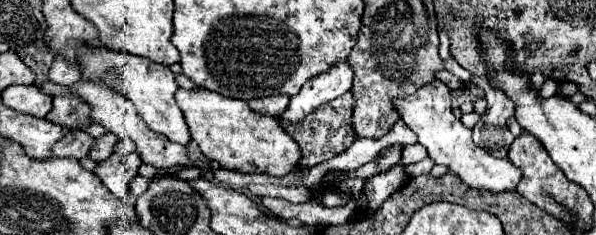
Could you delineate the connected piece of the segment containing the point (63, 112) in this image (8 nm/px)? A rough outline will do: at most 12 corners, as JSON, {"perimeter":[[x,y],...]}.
{"perimeter":[[75,93],[55,95],[47,119],[63,129],[93,123],[89,103]]}

